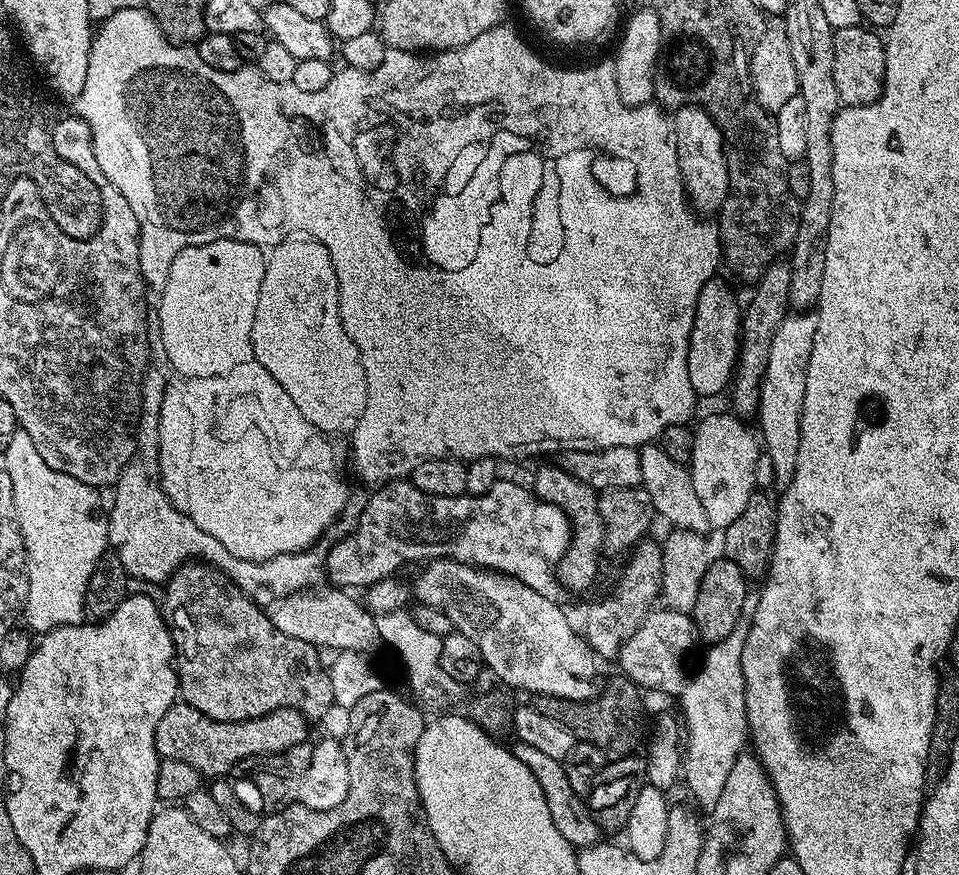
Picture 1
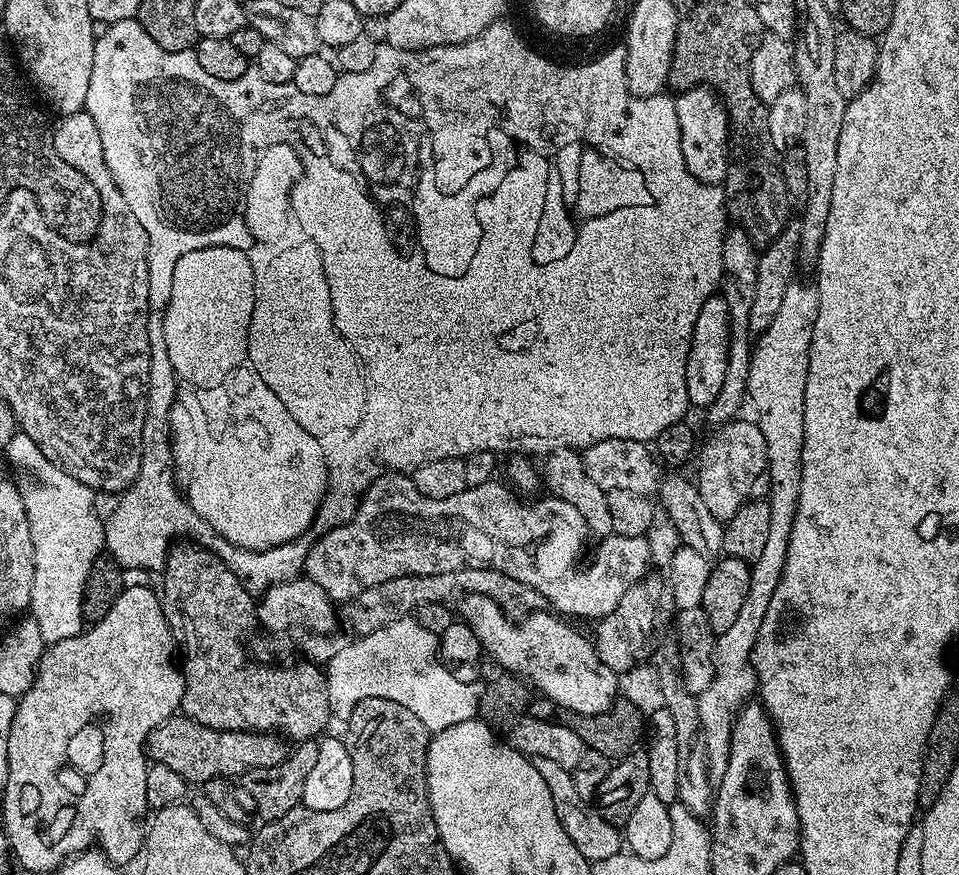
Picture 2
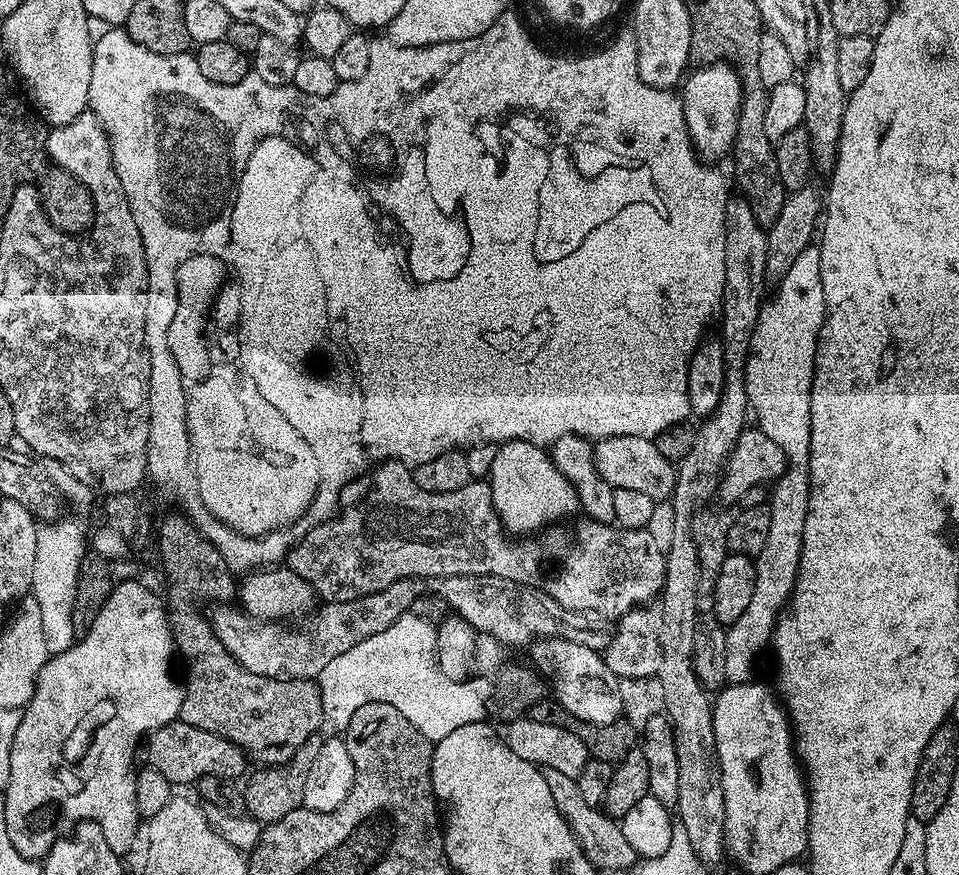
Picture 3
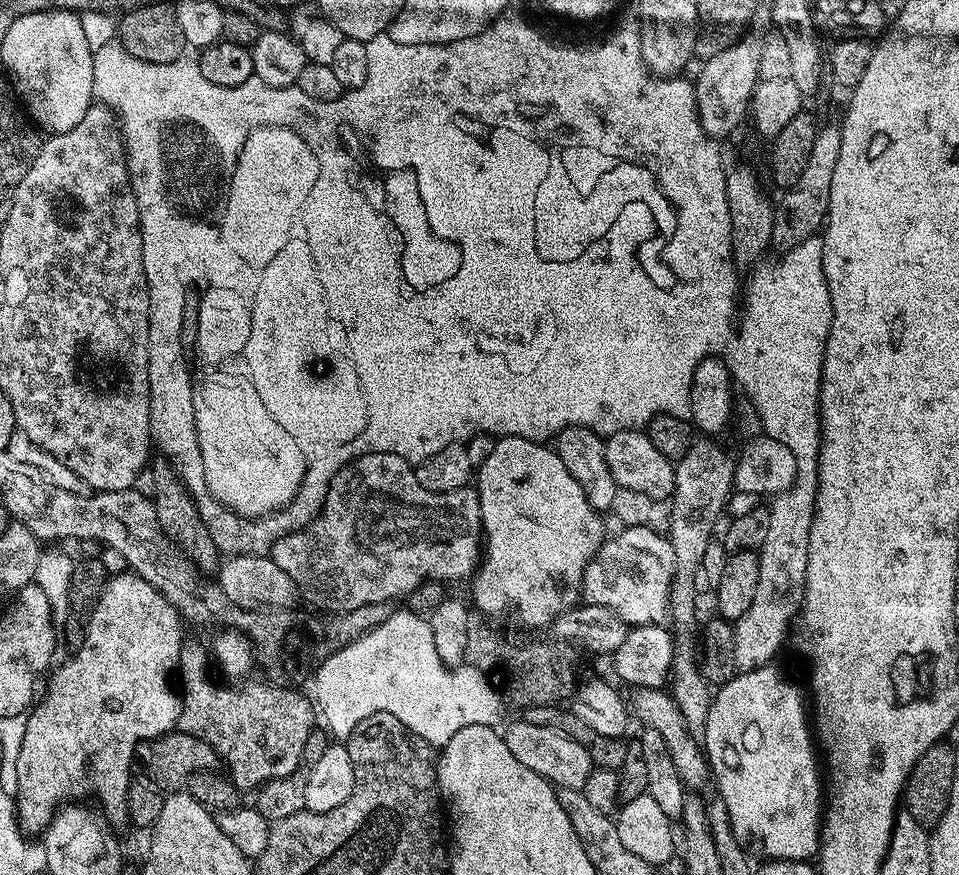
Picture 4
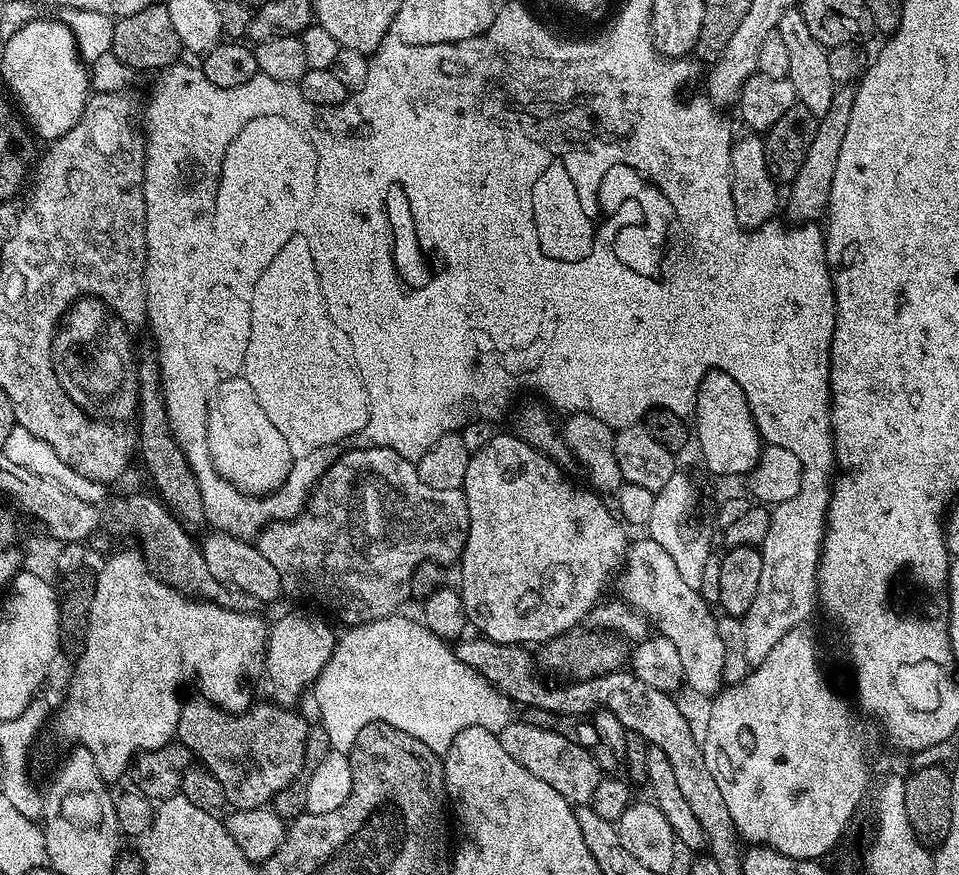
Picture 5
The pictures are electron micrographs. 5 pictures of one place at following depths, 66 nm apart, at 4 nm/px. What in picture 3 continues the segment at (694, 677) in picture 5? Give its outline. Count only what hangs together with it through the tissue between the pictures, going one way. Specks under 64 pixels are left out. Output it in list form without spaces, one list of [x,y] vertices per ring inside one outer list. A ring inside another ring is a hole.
[[[580,518],[576,524],[576,541],[573,542],[572,549],[568,552],[567,538],[556,532],[552,536],[552,552],[556,556],[565,555],[564,568],[558,569],[549,578],[546,591],[570,610],[592,610],[609,618],[619,618],[634,608],[655,601],[664,586],[666,554],[658,549],[646,528],[621,528],[612,524],[600,524],[597,520]]]

